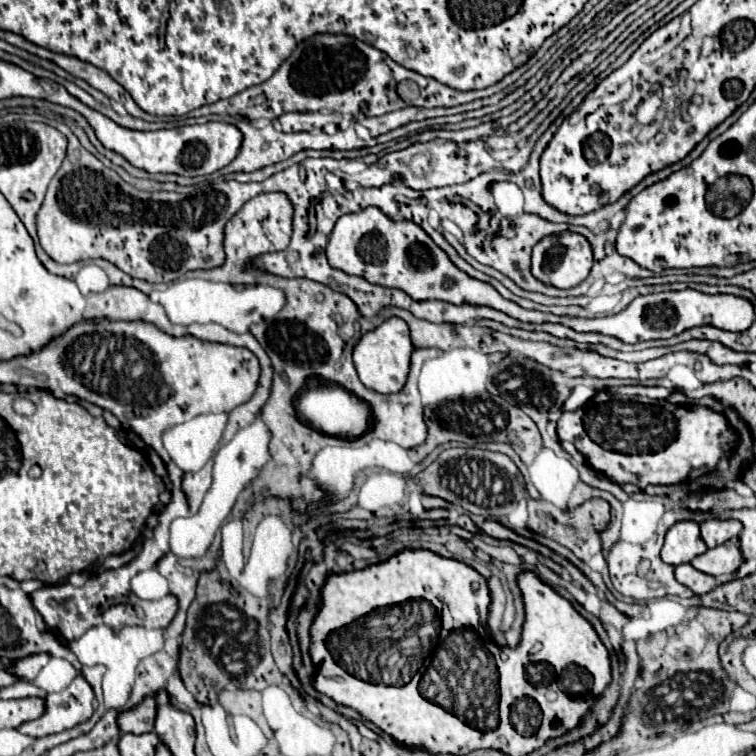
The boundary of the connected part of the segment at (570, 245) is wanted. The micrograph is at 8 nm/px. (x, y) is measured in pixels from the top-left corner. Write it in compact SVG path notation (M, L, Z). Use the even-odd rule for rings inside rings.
M563 232L557 236L547 236L533 248L533 260L531 260L531 274L549 286L555 288L573 288L579 282L583 282L593 266L593 254L589 242L581 234Z

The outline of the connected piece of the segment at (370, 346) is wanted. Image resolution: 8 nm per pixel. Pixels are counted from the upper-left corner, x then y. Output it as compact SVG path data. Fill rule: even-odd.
M391 318L377 326L373 332L367 332L361 342L353 350L353 362L359 374L359 380L379 392L379 394L395 394L405 388L407 374L409 374L409 358L413 352L413 344L409 338L409 328L403 320Z

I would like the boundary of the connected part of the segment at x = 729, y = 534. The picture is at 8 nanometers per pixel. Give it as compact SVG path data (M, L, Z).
M707 520L701 524L701 536L707 548L715 548L719 544L725 544L727 540L737 538L741 528L743 526L737 520Z

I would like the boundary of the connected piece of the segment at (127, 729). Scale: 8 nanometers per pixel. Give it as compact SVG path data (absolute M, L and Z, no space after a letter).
M155 698L143 700L143 704L135 706L129 712L119 714L119 728L125 734L147 734L155 728L155 716L157 716L157 702Z

